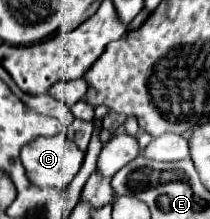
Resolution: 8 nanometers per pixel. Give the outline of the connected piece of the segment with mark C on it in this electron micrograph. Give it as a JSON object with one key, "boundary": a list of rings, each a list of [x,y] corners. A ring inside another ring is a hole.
{"boundary":[[[65,133],[35,137],[21,149],[21,163],[37,187],[63,189],[79,173],[83,157],[85,153]]]}

